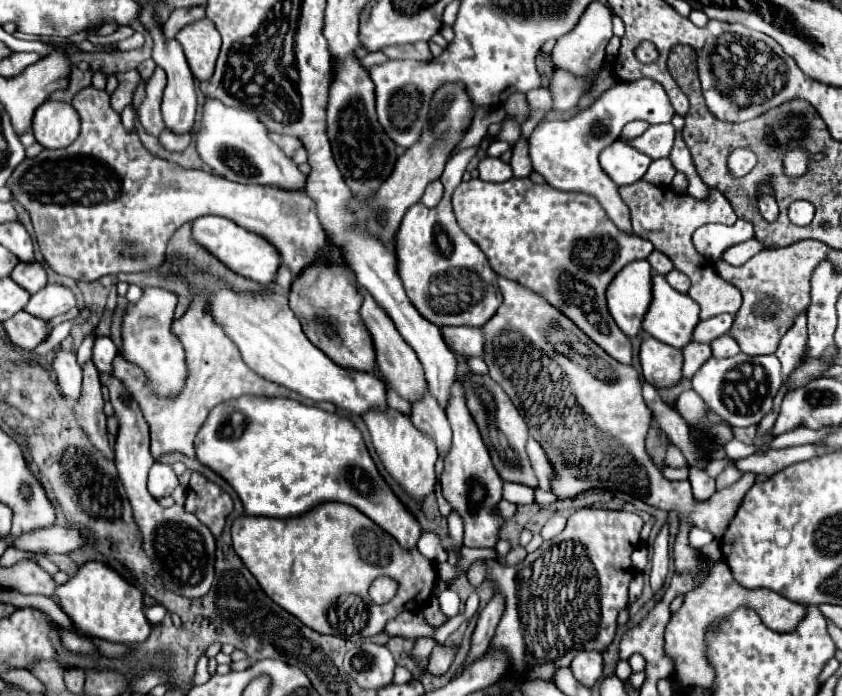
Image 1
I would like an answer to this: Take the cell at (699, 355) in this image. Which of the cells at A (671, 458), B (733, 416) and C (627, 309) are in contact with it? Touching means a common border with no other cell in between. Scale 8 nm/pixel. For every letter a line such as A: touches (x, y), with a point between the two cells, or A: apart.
A: apart
B: touches (700, 366)
C: apart

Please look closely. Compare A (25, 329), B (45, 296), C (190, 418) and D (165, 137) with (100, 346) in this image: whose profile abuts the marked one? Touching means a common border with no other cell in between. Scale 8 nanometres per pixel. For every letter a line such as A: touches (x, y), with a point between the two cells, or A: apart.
A: apart
B: apart
C: touches (112, 363)
D: apart

